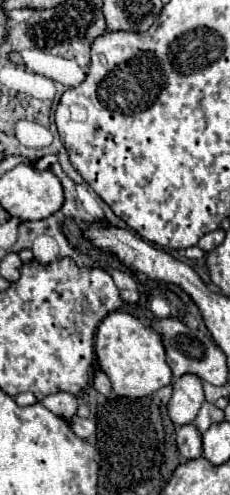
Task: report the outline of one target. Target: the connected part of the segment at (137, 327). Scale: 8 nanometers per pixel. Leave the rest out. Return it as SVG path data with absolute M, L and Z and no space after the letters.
M109 313L99 323L95 333L95 355L97 365L109 377L113 391L121 397L145 397L171 383L171 369L167 369L159 335L133 315Z

